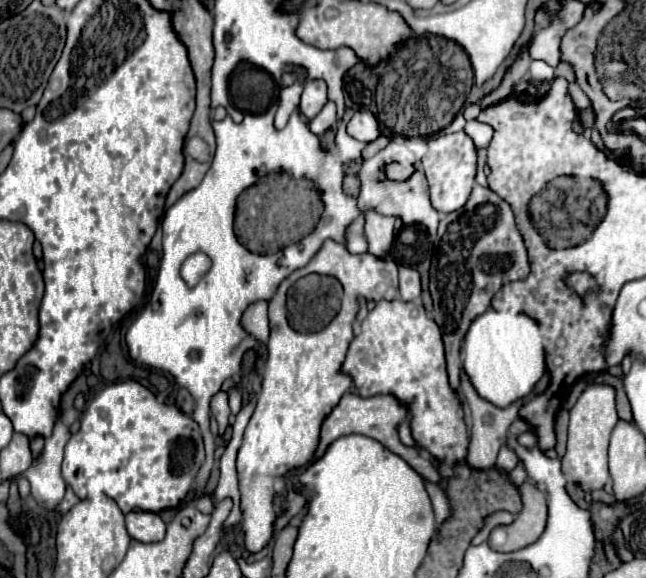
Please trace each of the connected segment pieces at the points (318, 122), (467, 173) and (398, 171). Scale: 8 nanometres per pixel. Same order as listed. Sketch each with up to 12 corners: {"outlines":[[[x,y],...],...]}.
{"outlines":[[[336,105],[324,109],[308,123],[314,135],[322,135],[336,123]],[[446,133],[428,141],[422,167],[432,207],[466,205],[476,183],[476,145]],[[396,165],[386,167],[390,179],[406,179],[412,167]]]}

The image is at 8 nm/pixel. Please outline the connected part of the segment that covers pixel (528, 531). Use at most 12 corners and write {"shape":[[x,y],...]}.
{"shape":[[520,487],[524,507],[516,521],[496,527],[488,545],[500,553],[538,541],[548,519],[546,495]]}

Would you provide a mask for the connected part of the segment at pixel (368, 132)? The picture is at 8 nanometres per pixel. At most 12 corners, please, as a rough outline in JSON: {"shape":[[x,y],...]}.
{"shape":[[358,111],[346,133],[358,141],[374,141],[378,121],[370,111]]}

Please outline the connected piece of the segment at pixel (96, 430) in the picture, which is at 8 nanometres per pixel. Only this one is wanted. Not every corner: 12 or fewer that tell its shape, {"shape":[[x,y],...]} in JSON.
{"shape":[[130,379],[94,395],[62,477],[122,513],[180,505],[200,429]]}

